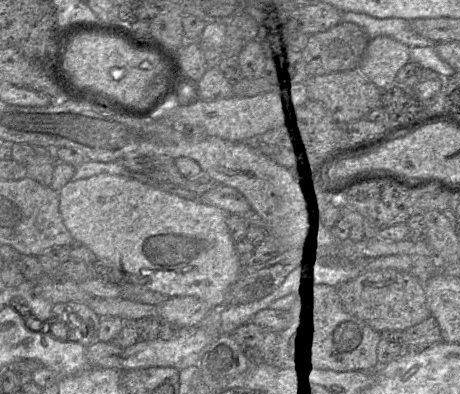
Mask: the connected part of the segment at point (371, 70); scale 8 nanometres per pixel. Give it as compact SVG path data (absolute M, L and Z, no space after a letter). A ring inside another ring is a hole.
M389 36L371 39L359 71L384 90L397 83L399 71L410 61L410 47Z

